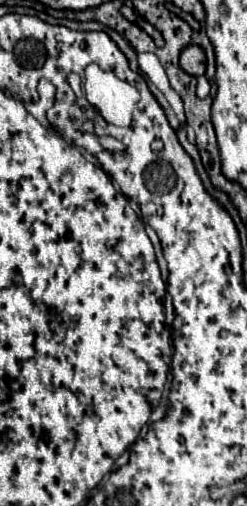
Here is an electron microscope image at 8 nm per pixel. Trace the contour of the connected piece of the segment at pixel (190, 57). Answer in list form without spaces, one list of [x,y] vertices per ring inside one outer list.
[[[188,45],[180,55],[180,67],[186,73],[194,75],[194,77],[204,75],[204,71],[206,71],[206,55],[204,55],[204,51],[198,45]]]

